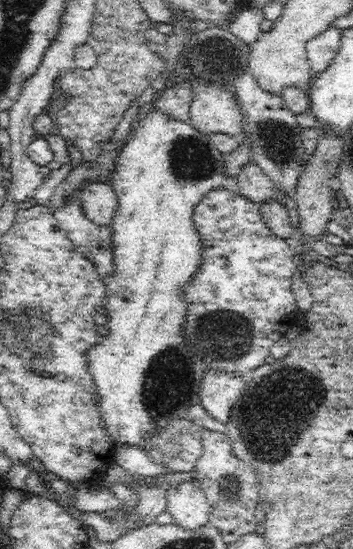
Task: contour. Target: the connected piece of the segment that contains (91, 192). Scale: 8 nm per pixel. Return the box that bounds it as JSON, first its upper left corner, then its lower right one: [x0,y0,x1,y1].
[75,179,117,226]

